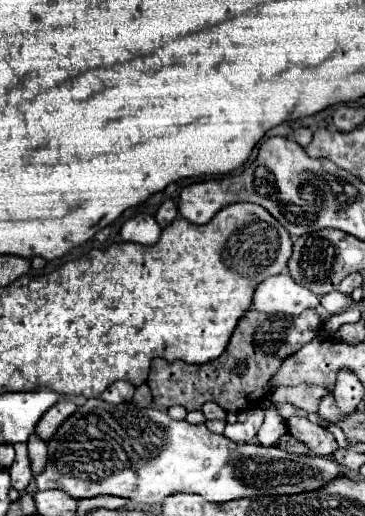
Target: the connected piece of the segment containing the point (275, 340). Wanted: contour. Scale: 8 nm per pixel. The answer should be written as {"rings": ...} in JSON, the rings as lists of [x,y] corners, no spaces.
{"rings":[[[250,309],[238,321],[226,351],[218,359],[202,365],[188,365],[180,359],[168,363],[166,359],[156,357],[150,365],[150,375],[146,381],[152,391],[154,405],[160,409],[182,405],[188,411],[194,411],[202,409],[204,403],[214,401],[222,409],[234,413],[252,409],[258,401],[264,399],[264,395],[270,393],[270,379],[280,369],[282,361],[312,341],[320,327],[322,321],[312,309],[300,315],[264,315],[256,309]]]}

